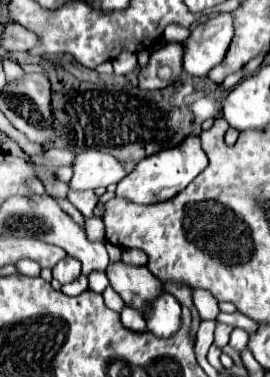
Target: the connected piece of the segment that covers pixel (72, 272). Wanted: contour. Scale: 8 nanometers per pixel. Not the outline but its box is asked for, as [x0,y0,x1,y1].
[52,256,80,284]

